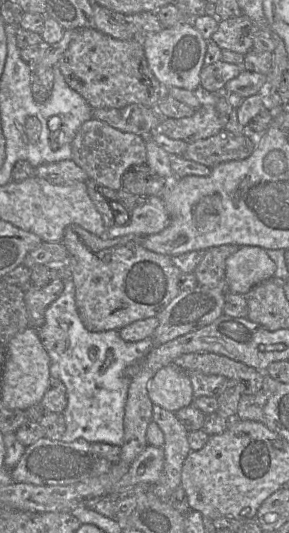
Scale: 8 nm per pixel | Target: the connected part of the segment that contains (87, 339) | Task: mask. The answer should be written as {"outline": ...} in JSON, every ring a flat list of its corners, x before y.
{"outline":[[71,278,64,281,63,292,46,309,45,323,38,329,38,335,50,357,50,376,59,379,67,392,67,405,62,413,66,427,61,441,73,442,83,439,89,443,102,442,121,446,124,438,125,404,131,380,127,377,127,368,144,359,153,347,152,339,127,342,120,337,118,330,102,332,87,330,78,314,75,285]]}

